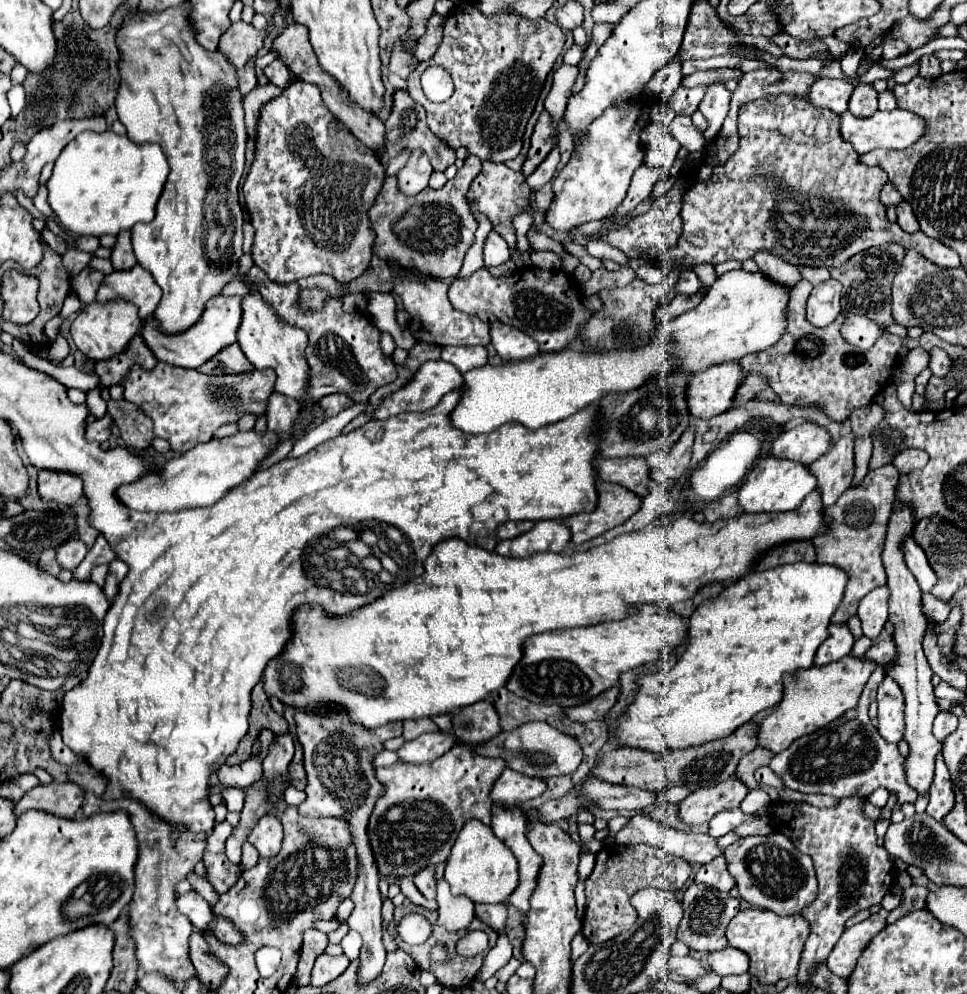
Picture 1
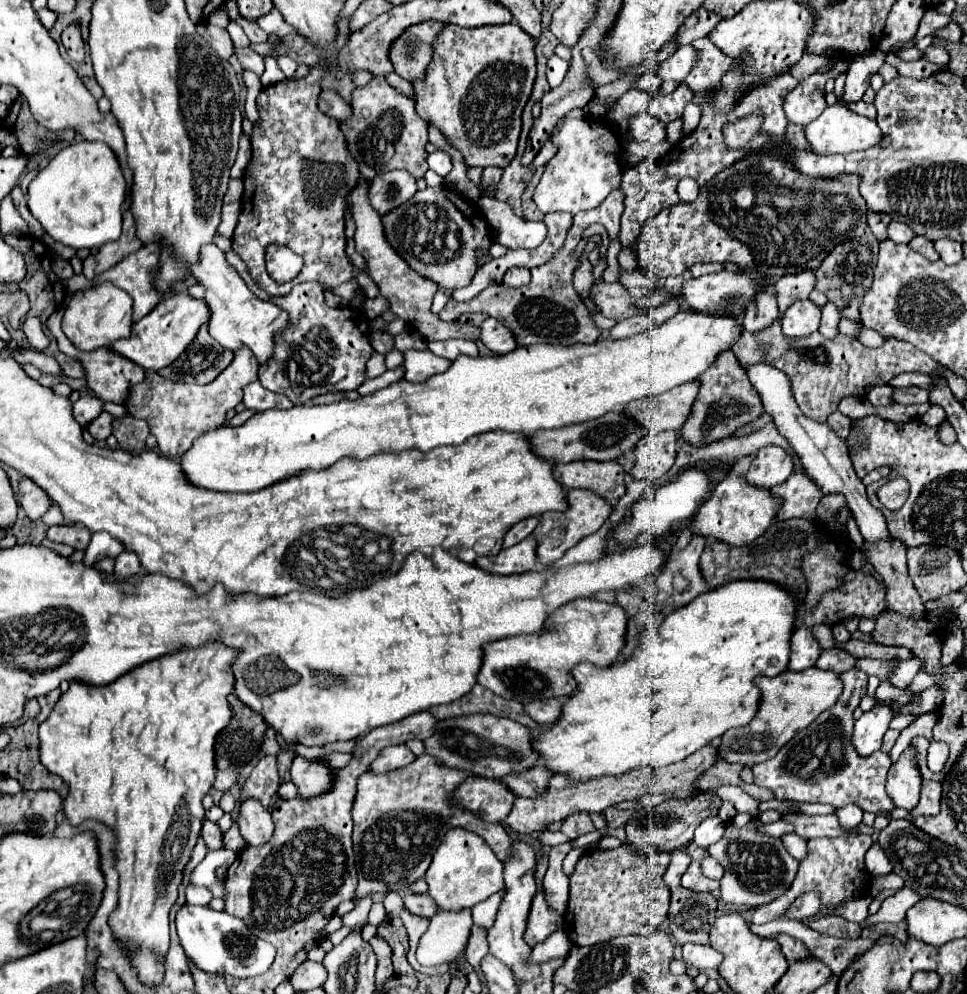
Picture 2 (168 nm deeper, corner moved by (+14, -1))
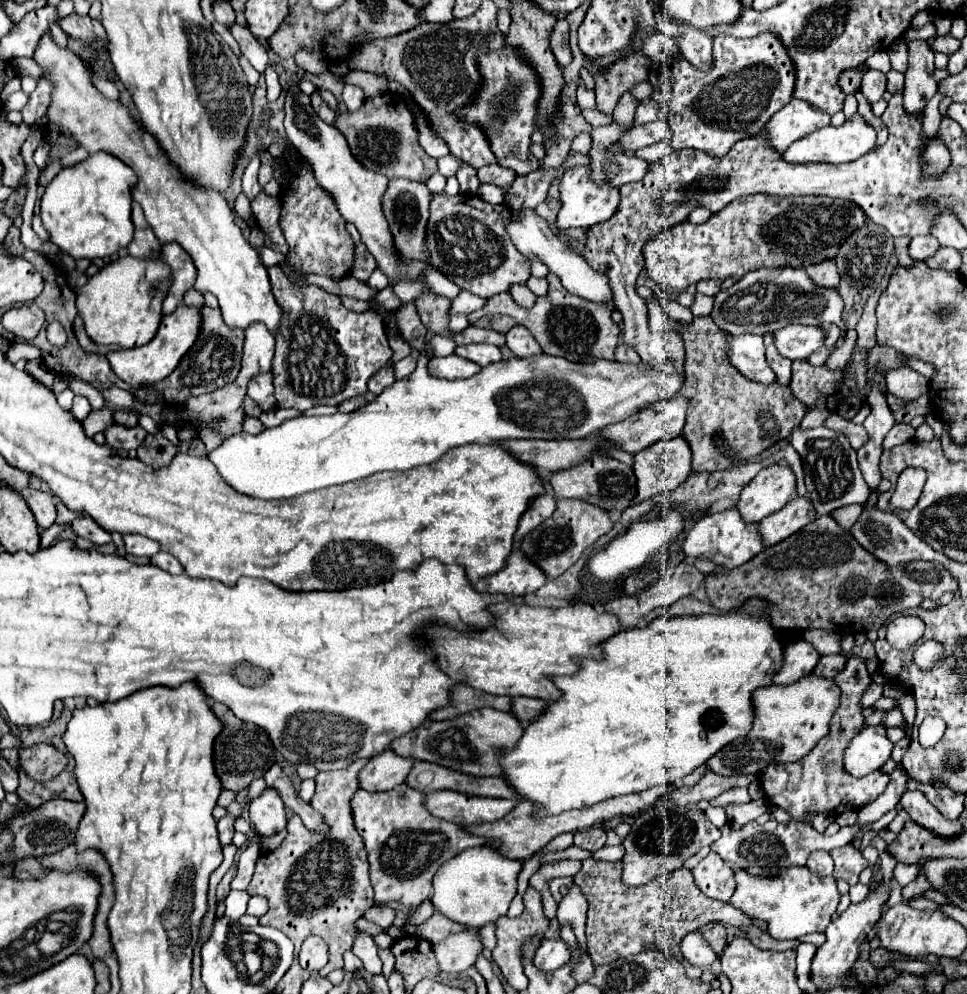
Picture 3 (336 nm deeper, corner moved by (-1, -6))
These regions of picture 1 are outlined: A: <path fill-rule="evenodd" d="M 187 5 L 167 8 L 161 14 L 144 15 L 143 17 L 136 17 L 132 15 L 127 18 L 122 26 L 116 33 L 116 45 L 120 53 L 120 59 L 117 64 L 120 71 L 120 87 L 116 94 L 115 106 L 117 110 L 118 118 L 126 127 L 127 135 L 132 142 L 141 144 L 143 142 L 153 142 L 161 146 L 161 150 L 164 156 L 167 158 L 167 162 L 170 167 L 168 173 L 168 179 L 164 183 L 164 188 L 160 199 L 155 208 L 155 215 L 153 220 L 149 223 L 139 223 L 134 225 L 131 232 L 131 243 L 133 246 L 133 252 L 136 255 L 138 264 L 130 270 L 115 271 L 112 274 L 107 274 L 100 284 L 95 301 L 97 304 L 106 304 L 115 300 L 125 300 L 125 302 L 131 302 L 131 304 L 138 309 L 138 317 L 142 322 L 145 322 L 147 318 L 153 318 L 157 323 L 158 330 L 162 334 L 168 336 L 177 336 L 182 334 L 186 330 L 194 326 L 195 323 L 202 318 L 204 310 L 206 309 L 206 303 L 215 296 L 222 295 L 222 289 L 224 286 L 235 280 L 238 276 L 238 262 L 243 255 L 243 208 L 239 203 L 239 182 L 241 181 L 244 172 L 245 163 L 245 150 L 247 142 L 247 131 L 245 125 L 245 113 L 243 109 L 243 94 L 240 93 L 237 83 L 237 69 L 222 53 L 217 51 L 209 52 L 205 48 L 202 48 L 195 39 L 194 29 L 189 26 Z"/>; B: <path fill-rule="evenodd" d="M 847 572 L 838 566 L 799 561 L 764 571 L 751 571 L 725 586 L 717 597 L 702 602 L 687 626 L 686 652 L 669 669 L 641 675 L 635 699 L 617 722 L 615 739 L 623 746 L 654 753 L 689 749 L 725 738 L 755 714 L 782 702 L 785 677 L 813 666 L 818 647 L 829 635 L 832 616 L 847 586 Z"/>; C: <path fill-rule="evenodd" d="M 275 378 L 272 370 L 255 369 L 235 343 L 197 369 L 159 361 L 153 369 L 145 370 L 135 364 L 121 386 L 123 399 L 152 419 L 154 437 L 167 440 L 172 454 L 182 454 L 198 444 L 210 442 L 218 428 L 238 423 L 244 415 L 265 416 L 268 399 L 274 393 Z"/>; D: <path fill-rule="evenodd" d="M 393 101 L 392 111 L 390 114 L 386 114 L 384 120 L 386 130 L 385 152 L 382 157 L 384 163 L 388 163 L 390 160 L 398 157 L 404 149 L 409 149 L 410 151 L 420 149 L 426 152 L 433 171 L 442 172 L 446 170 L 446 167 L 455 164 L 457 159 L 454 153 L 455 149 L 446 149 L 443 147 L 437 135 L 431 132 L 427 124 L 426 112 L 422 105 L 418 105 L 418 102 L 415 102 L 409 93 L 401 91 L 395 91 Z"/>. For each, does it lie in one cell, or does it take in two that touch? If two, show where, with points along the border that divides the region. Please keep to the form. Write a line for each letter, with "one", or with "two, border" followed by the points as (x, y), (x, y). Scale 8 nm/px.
A: two, border (138, 264), (151, 275), (153, 281), (160, 289), (160, 298), (152, 310), (151, 316)
B: one
C: two, border (196, 369), (208, 374), (233, 374), (254, 369)
D: one

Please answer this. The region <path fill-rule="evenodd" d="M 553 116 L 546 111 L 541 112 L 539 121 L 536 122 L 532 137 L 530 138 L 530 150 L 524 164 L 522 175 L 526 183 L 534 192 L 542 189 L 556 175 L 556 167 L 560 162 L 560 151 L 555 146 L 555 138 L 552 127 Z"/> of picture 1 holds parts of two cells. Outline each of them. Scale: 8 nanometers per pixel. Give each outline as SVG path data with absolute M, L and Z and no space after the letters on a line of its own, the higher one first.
M546 111L541 112L539 121L536 122L532 137L530 138L530 150L524 164L522 164L522 175L530 176L546 156L555 148L555 138L552 127L553 116Z
M555 146L555 148L550 151L546 159L539 164L538 168L530 174L530 176L525 177L526 183L529 188L531 188L534 192L538 189L542 189L545 184L548 184L556 175L556 167L560 162L560 151L559 148Z

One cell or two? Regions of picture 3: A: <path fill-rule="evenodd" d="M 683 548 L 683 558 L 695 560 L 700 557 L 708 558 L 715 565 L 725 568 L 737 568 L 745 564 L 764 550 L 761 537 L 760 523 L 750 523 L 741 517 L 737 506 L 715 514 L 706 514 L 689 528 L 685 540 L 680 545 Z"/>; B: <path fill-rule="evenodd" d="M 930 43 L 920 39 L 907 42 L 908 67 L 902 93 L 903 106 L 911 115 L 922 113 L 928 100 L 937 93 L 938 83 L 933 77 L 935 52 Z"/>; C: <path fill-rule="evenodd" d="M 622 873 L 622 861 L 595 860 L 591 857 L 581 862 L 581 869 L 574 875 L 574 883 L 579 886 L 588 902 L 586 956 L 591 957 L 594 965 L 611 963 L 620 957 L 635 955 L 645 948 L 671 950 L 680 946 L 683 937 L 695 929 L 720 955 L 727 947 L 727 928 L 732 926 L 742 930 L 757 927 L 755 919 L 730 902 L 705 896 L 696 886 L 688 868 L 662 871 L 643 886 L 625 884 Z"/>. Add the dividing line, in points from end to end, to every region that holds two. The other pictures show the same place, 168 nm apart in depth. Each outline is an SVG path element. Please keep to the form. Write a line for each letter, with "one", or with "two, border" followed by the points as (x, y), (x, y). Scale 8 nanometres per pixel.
A: one
B: one
C: two, border (697, 928), (708, 921), (718, 921), (726, 928)

